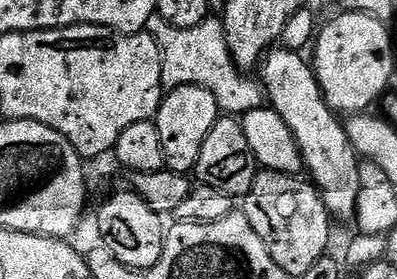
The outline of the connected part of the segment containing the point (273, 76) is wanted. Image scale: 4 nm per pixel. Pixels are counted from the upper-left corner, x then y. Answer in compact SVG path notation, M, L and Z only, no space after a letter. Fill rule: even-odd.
M273 49L264 56L259 64L258 74L259 82L264 88L267 102L273 111L276 111L286 121L290 133L294 133L296 144L300 150L300 155L304 159L303 170L310 176L311 182L319 191L322 201L326 205L329 215L333 220L340 219L351 220L356 213L358 205L358 169L361 160L358 158L352 143L348 140L348 132L343 122L339 123L337 112L328 106L324 100L324 94L320 92L320 82L316 79L316 73L311 62L304 60L305 56L298 51L289 51L287 49Z

